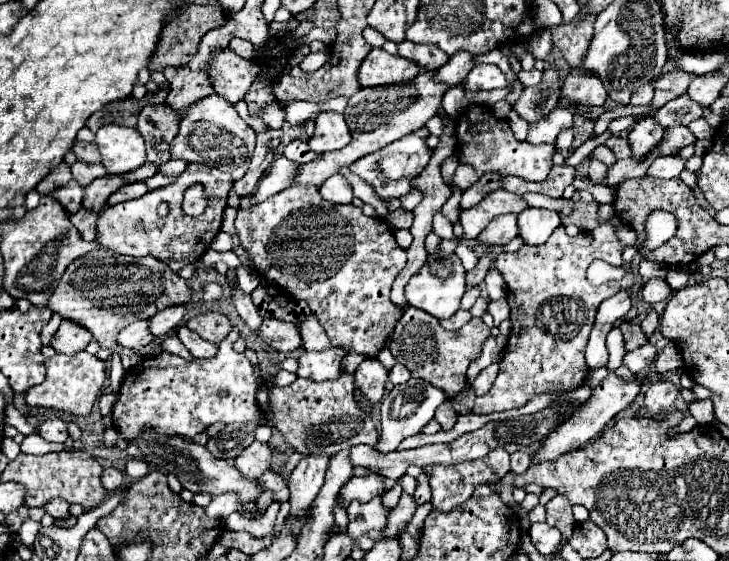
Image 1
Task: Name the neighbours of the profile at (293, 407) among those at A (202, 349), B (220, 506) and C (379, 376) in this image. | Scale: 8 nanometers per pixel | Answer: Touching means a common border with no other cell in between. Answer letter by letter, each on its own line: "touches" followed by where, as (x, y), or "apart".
A: apart
B: apart
C: touches (353, 381)

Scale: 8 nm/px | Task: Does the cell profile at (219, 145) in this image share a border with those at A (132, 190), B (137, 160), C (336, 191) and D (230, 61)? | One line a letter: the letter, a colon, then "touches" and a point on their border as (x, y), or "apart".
A: apart
B: apart
C: apart
D: touches (223, 97)

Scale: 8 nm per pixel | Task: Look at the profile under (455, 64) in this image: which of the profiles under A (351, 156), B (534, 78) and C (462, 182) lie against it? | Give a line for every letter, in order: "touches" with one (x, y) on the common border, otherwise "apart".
A: touches (438, 81)
B: apart
C: apart

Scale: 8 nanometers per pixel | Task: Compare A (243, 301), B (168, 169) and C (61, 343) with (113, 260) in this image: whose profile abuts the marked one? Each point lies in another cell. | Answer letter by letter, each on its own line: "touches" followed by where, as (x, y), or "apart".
A: apart
B: apart
C: touches (81, 325)

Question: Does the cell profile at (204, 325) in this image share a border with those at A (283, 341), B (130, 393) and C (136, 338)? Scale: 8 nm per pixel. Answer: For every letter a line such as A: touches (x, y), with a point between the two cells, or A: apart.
A: apart
B: touches (226, 335)
C: apart

